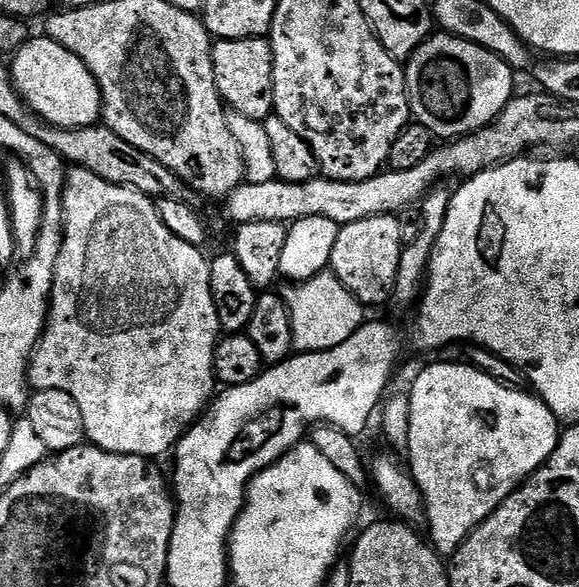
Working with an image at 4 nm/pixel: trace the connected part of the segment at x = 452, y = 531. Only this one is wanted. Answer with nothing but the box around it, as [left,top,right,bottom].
[408,362,560,558]

